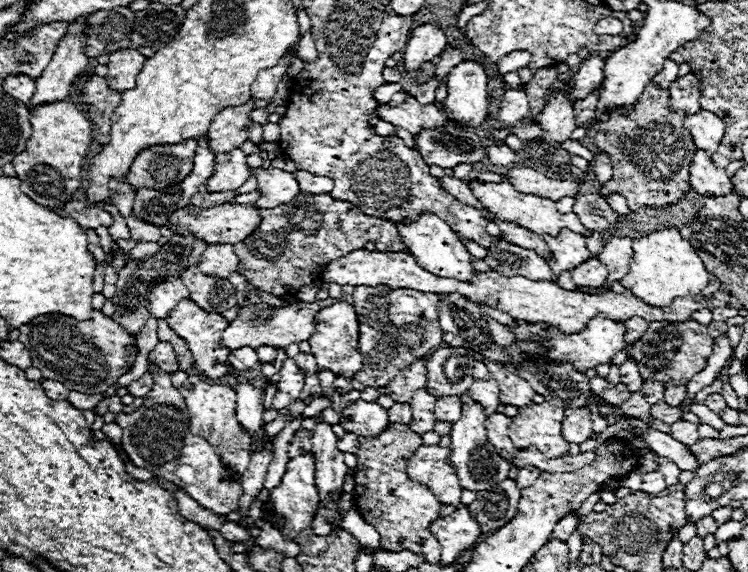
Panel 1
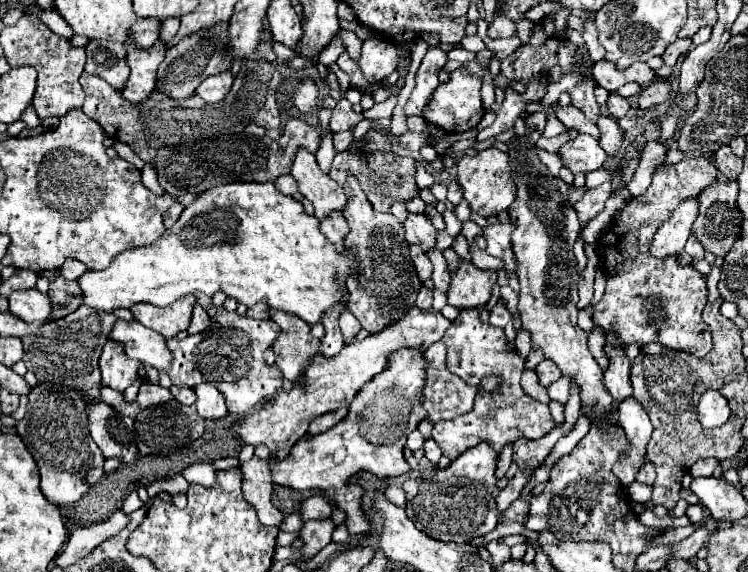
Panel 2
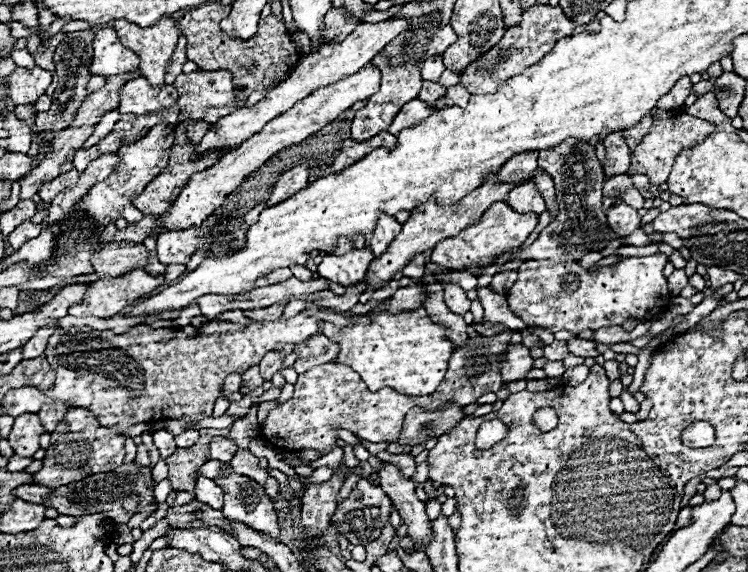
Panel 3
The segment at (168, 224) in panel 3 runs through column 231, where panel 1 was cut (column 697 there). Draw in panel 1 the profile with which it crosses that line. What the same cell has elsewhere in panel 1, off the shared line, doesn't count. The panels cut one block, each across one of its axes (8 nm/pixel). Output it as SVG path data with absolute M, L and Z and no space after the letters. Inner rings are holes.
M698 150L690 164L690 186L702 196L726 196L732 192L730 176L718 168L710 156Z

